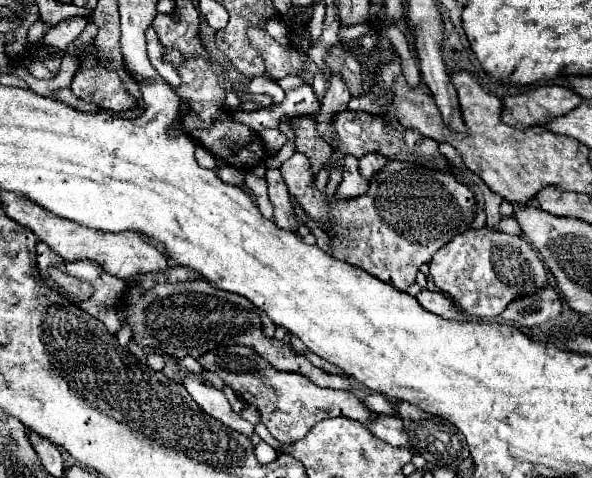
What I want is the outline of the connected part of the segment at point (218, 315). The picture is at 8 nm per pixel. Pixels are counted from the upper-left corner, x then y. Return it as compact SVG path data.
M186 280L178 284L156 284L152 290L134 284L126 288L126 292L116 300L114 306L130 324L134 342L142 348L158 350L160 354L168 354L172 358L192 356L198 358L208 350L228 346L228 344L242 344L254 348L258 356L272 364L272 368L284 372L296 372L310 378L314 384L324 388L338 388L338 390L352 390L354 380L326 374L322 368L310 364L302 354L298 354L292 346L278 342L274 338L266 338L260 324L260 312L252 302L238 294L230 294L226 290L218 290L208 280Z

